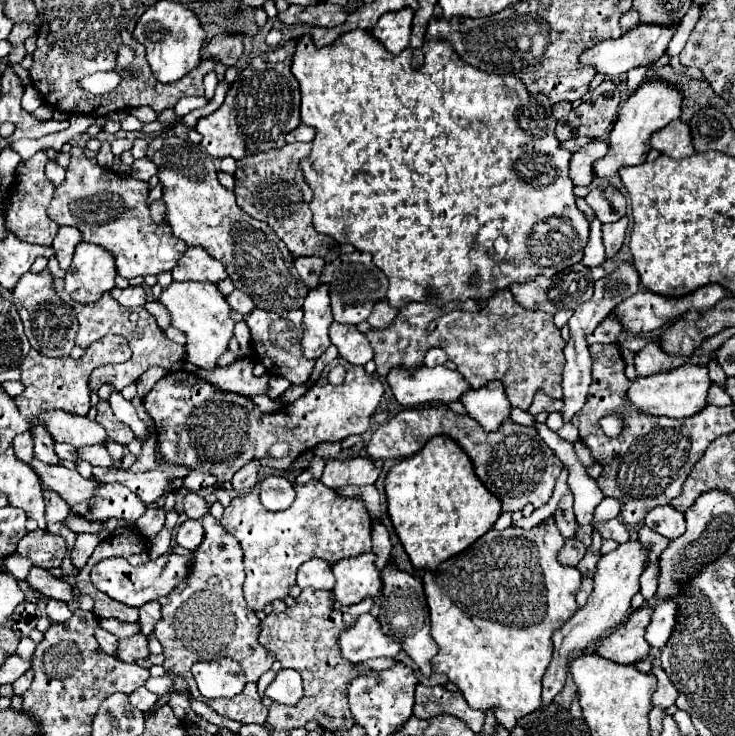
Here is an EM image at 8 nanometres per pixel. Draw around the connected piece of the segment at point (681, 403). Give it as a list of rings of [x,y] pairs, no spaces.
[[[684,364],[674,370],[652,374],[652,376],[640,376],[634,380],[632,388],[628,390],[628,400],[642,408],[644,412],[650,412],[652,416],[668,416],[668,418],[688,418],[698,414],[708,406],[708,390],[712,386],[712,380],[708,378],[708,366],[700,364]]]

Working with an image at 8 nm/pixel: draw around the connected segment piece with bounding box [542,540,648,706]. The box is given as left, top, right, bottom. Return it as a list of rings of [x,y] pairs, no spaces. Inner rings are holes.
[[[628,540],[626,544],[620,544],[614,552],[604,554],[596,566],[594,572],[594,590],[588,598],[588,604],[580,610],[576,610],[576,614],[564,624],[560,626],[554,636],[554,658],[542,678],[542,706],[548,706],[548,702],[554,700],[554,696],[564,688],[564,680],[566,680],[566,662],[570,652],[574,650],[586,650],[588,646],[596,644],[598,638],[608,636],[614,626],[622,624],[628,610],[630,610],[630,600],[632,596],[640,590],[640,574],[644,572],[644,568],[648,566],[648,548],[642,546],[640,540]]]

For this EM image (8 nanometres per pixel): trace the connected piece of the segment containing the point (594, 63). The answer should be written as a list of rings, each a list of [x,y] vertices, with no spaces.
[[[640,24],[636,30],[626,32],[618,40],[604,40],[604,42],[598,42],[598,44],[590,46],[588,50],[584,50],[578,58],[580,66],[590,66],[590,68],[596,70],[596,74],[604,74],[604,76],[620,76],[620,74],[626,74],[632,68],[650,66],[668,48],[668,42],[670,42],[672,34],[676,32],[676,28],[678,26],[662,28],[662,26],[644,26],[644,24]]]

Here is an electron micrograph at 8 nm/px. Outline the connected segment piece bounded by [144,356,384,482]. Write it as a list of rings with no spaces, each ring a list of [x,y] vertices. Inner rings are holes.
[[[338,356],[324,368],[318,384],[314,384],[304,396],[300,396],[300,400],[272,414],[262,412],[258,406],[254,406],[248,398],[240,394],[228,394],[228,392],[216,390],[214,386],[208,386],[208,382],[204,382],[202,378],[196,378],[196,374],[186,372],[186,370],[170,372],[162,380],[158,380],[156,386],[146,394],[144,406],[146,406],[146,412],[154,420],[156,436],[158,436],[158,450],[164,462],[184,462],[184,466],[192,466],[192,470],[210,472],[220,482],[230,482],[232,476],[250,460],[260,460],[262,466],[286,470],[300,454],[304,454],[306,450],[312,450],[314,446],[322,442],[340,442],[352,434],[364,434],[370,428],[370,418],[374,410],[378,408],[382,394],[384,394],[384,386],[376,374],[368,374],[362,366],[352,366],[350,362],[344,362],[344,358]],[[336,366],[346,368],[346,376],[340,386],[332,386],[328,382],[328,374]],[[280,440],[290,442],[290,456],[282,460],[268,458],[268,448]]]

